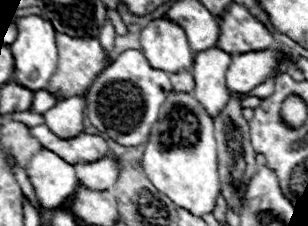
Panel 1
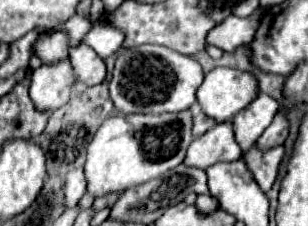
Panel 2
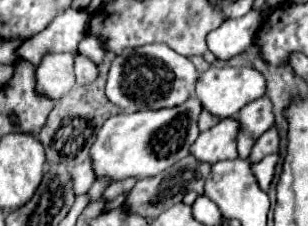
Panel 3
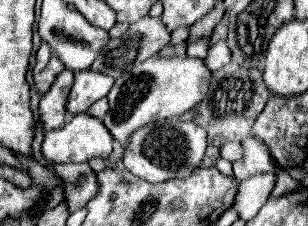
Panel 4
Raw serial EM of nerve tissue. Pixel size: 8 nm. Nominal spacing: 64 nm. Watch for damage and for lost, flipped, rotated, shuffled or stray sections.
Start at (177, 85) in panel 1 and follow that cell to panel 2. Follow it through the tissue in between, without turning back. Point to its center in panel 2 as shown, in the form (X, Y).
(201, 123)

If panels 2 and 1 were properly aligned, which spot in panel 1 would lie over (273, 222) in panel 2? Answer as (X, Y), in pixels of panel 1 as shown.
(302, 49)

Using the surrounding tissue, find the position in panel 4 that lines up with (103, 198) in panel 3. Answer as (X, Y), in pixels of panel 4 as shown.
(202, 26)

